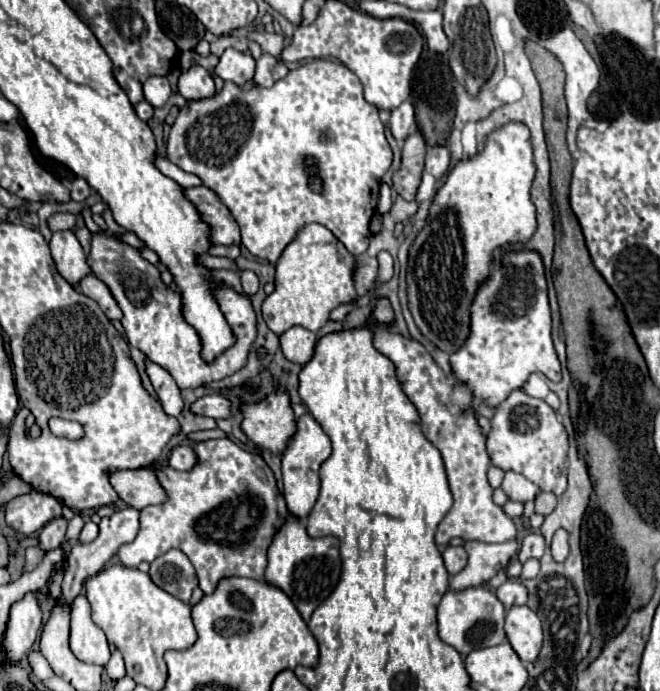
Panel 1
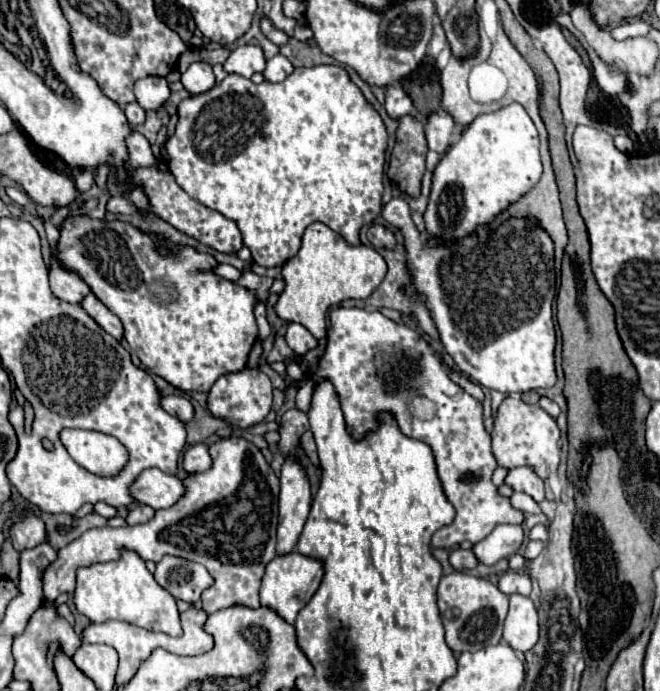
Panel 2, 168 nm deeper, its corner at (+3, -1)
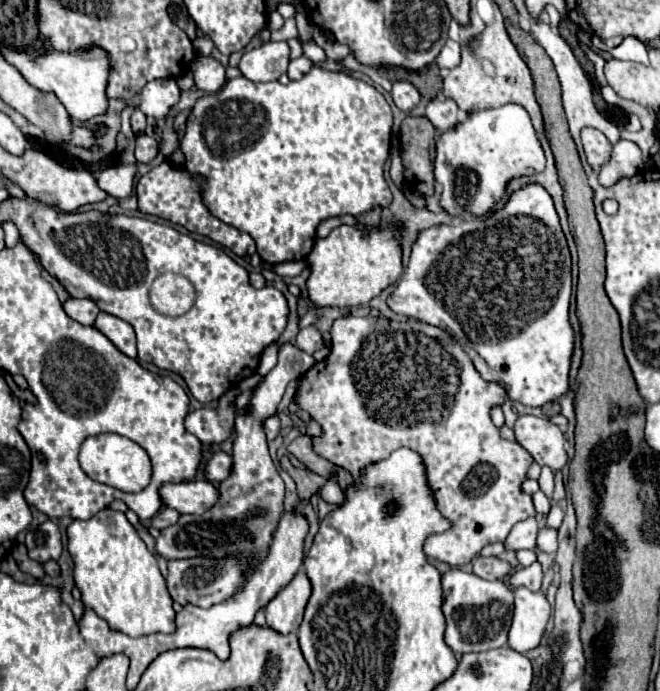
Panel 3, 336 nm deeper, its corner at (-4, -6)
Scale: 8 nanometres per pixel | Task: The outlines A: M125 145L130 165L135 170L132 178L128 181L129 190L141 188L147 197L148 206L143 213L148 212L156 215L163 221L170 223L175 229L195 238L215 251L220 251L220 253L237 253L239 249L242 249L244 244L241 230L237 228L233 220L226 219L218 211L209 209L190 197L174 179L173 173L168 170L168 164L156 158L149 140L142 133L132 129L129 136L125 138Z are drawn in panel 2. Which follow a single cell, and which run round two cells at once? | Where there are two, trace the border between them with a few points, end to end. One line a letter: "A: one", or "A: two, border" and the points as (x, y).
A: two, border (167, 169), (158, 166), (141, 166), (135, 170)

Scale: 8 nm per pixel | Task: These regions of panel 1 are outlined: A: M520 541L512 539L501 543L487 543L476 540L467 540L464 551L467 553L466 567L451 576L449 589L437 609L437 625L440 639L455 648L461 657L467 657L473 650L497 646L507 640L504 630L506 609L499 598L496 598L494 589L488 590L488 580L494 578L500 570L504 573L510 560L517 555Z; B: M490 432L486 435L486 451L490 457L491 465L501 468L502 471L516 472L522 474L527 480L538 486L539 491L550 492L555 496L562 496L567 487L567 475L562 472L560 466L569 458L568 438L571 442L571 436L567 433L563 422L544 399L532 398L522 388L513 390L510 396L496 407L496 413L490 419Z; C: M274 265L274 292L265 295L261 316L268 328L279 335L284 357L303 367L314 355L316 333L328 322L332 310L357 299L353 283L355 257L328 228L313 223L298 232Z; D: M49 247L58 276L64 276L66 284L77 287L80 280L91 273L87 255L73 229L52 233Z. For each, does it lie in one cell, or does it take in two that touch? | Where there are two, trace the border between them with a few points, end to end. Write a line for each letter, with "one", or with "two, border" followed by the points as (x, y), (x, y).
A: two, border (487, 586), (466, 586), (462, 590), (448, 589)
B: one
C: two, border (315, 333), (301, 325), (292, 325), (278, 334)
D: one

